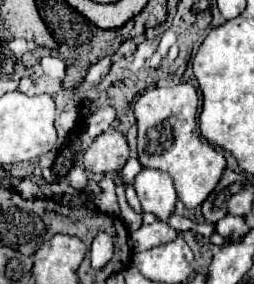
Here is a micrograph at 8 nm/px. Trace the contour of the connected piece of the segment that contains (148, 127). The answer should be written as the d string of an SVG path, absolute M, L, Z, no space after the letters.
M188 83L174 87L150 87L134 105L138 121L138 161L146 169L166 171L174 181L178 199L188 209L196 209L204 203L226 167L222 151L216 151L198 135L196 113L198 93Z

